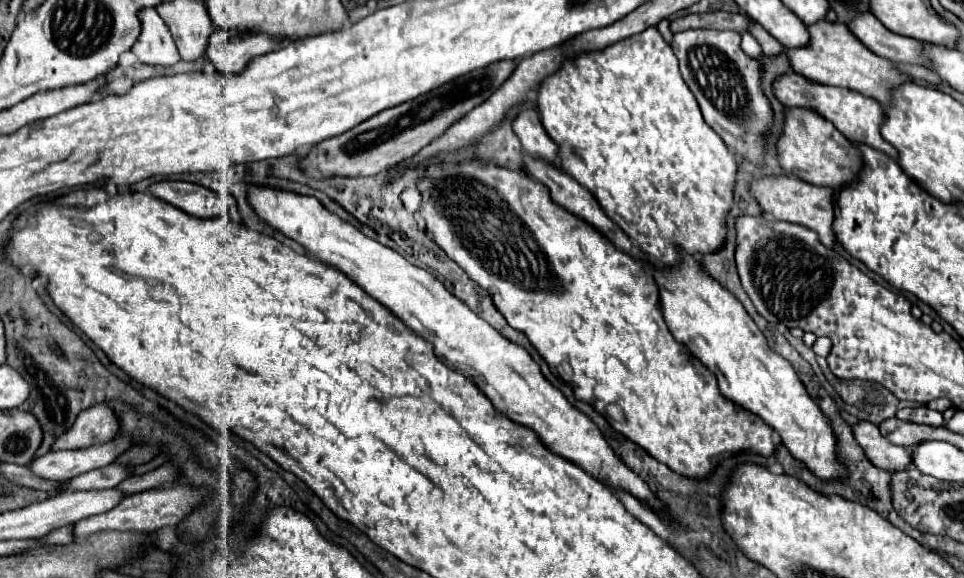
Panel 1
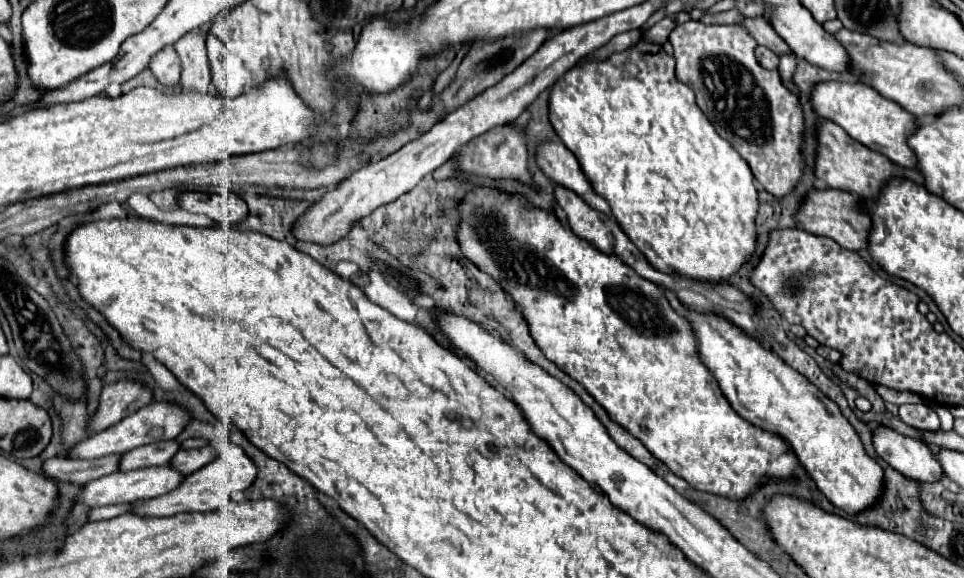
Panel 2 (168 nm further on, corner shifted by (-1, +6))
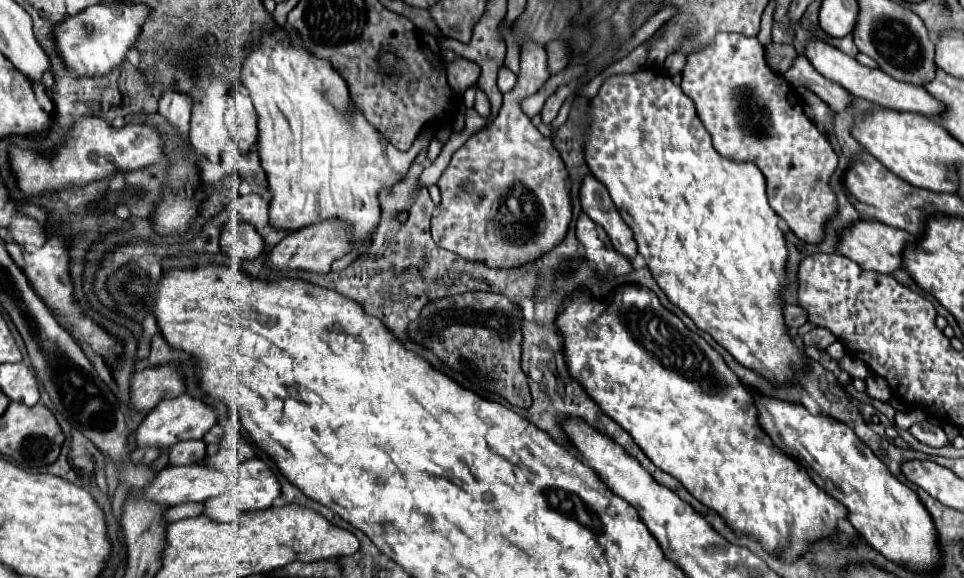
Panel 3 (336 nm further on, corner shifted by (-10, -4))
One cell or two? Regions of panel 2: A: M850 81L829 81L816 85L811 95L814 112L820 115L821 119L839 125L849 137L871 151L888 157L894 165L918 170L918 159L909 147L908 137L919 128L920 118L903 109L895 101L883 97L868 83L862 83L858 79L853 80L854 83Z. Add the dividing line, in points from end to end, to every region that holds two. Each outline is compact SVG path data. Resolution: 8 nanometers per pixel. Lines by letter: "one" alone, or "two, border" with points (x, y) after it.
A: one

